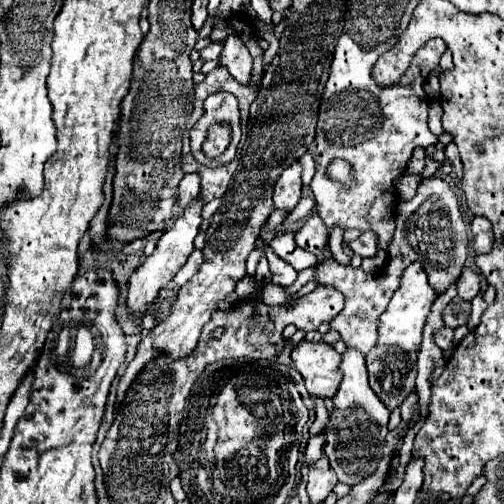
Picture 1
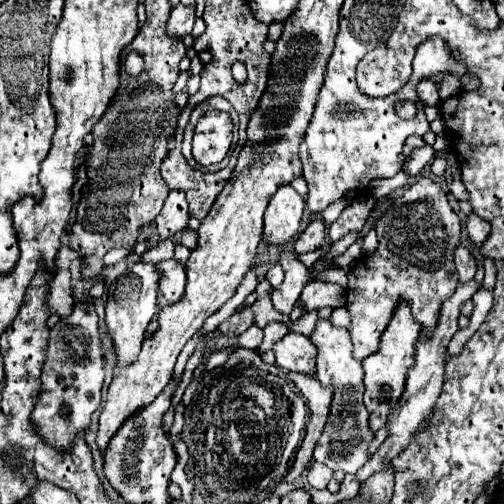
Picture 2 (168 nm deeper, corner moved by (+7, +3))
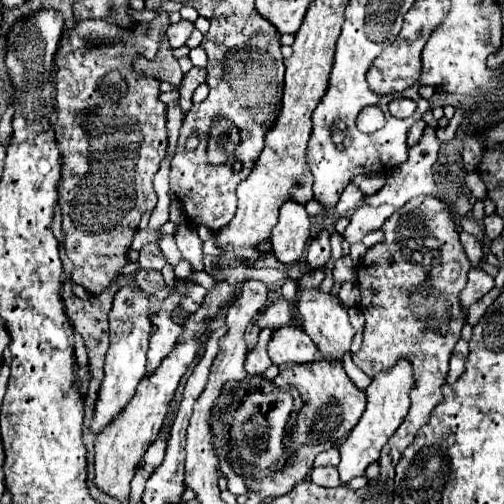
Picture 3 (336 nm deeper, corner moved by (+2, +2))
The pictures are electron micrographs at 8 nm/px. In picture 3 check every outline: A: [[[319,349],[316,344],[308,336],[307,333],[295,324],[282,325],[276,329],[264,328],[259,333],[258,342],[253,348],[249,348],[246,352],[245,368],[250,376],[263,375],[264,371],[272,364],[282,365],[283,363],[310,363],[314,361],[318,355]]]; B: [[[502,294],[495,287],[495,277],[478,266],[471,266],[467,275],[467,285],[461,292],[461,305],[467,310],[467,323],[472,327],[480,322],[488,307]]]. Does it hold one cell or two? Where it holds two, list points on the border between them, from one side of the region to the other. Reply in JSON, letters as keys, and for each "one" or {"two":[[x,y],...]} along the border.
{"A":{"two":[[273,330],[266,346],[267,355],[272,363]]},"B":{"two":[[494,287],[478,298],[467,310]]}}

